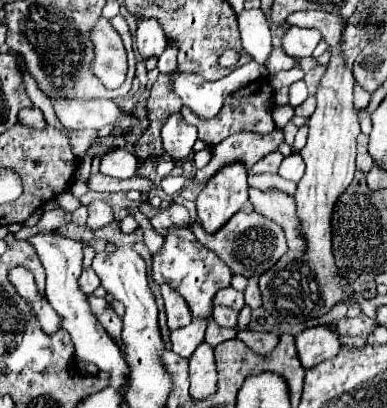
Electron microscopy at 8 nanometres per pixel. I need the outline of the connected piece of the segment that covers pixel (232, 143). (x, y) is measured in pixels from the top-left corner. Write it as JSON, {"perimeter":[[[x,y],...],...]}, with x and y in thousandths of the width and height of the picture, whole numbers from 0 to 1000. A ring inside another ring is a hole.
{"perimeter":[[[718,311],[687,331],[661,321],[620,321],[610,331],[594,331],[589,341],[579,341],[553,360],[548,395],[532,404],[532,414],[512,414],[501,439],[537,444],[568,409],[599,395],[625,395],[636,409],[651,409],[661,395],[713,370],[729,346],[734,346],[734,321]]]}

